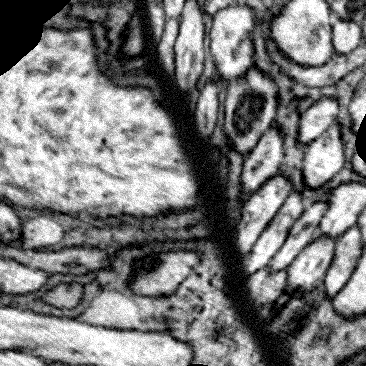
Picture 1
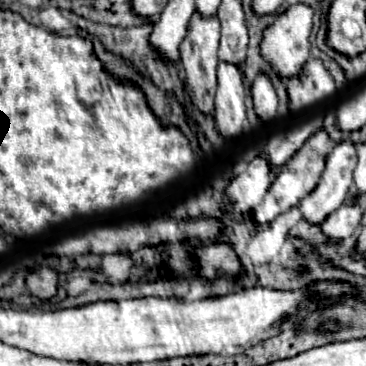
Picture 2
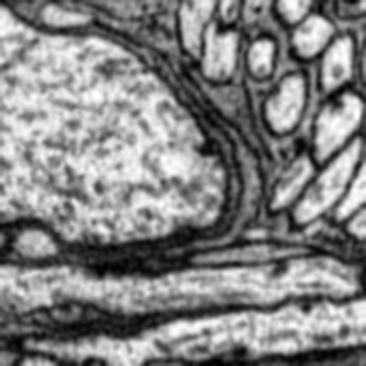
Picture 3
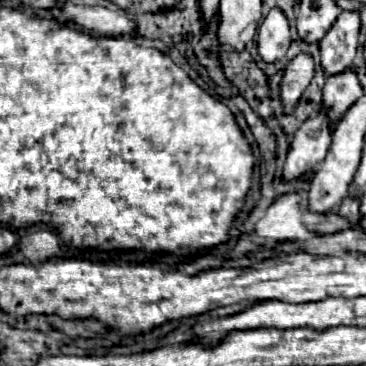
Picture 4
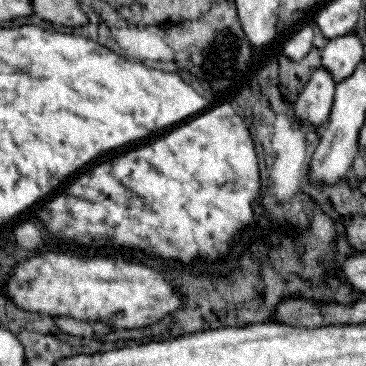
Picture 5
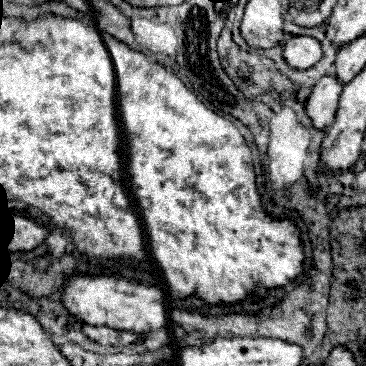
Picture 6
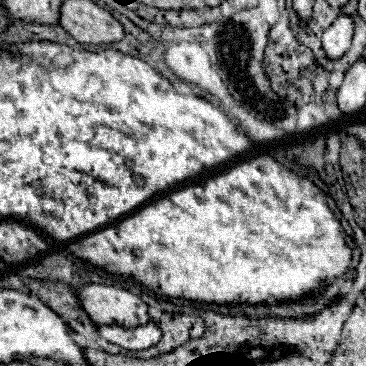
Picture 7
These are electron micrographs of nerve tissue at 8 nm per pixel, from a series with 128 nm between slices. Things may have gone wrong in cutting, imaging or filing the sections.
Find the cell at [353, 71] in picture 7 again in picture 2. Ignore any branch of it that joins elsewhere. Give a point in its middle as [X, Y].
[250, 188]

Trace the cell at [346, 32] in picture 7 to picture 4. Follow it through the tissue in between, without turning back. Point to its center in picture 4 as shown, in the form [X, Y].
[300, 73]

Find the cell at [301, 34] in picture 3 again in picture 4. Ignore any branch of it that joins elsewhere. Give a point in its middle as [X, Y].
[317, 12]

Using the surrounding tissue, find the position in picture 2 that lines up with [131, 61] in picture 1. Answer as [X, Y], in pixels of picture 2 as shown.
[113, 90]

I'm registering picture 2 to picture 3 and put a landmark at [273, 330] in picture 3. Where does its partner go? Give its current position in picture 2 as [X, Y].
[263, 317]

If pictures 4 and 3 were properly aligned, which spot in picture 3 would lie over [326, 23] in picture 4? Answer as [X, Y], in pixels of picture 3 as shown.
[335, 11]

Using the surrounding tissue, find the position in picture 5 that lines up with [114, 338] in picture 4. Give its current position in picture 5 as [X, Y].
[102, 326]

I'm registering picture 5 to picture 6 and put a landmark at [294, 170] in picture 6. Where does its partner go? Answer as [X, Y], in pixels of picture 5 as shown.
[304, 152]

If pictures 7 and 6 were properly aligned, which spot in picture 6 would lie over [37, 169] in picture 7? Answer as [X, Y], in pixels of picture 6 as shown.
[45, 160]

